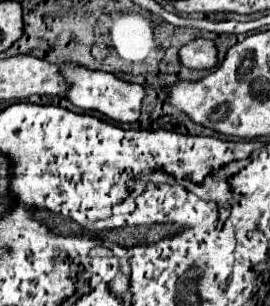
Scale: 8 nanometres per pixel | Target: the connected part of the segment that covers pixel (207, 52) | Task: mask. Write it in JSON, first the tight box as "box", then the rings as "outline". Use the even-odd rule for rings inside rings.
{"box":[178,38,218,70],"outline":[[[196,38],[184,44],[178,52],[180,66],[188,70],[212,70],[218,62],[216,56],[218,56],[218,50],[214,40],[206,40],[206,38]]]}

